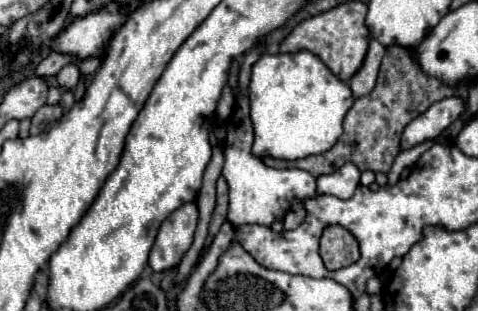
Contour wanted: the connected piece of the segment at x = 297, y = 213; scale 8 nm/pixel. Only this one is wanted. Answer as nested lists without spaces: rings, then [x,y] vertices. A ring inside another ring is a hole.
[[[295,201],[293,207],[291,207],[291,211],[289,211],[289,215],[283,221],[283,229],[287,229],[287,231],[295,229],[303,221],[303,217],[305,217],[305,207],[299,201]]]

